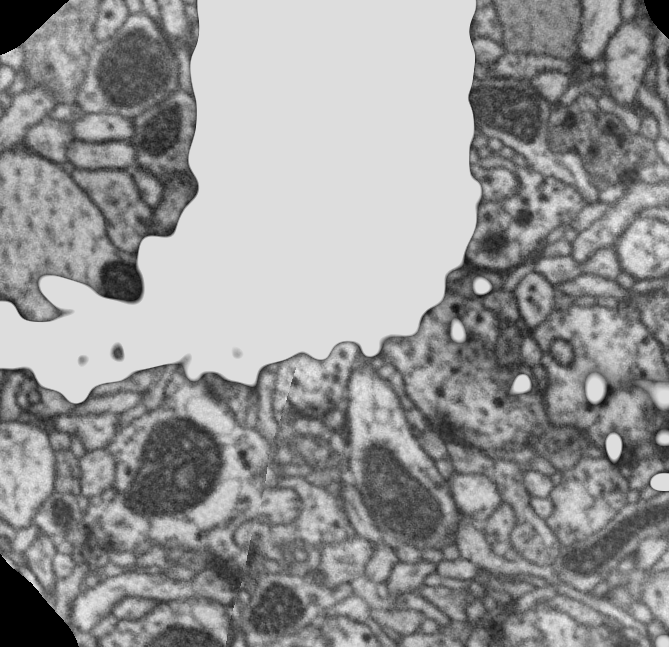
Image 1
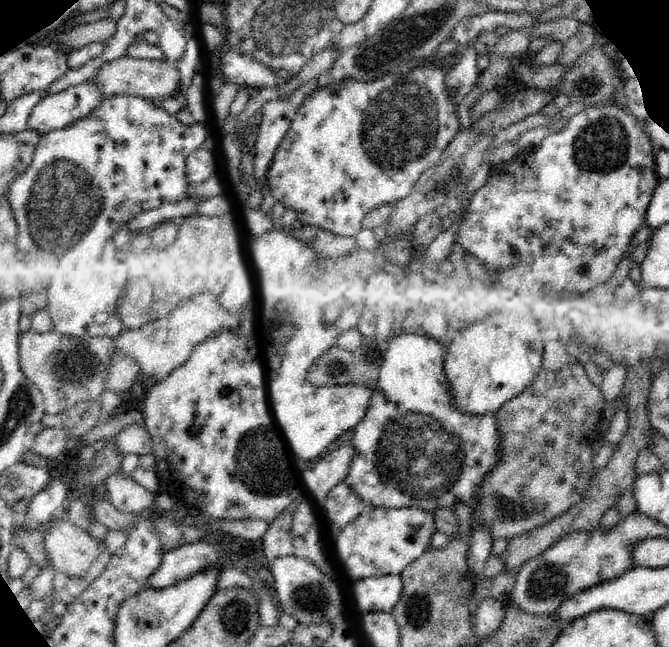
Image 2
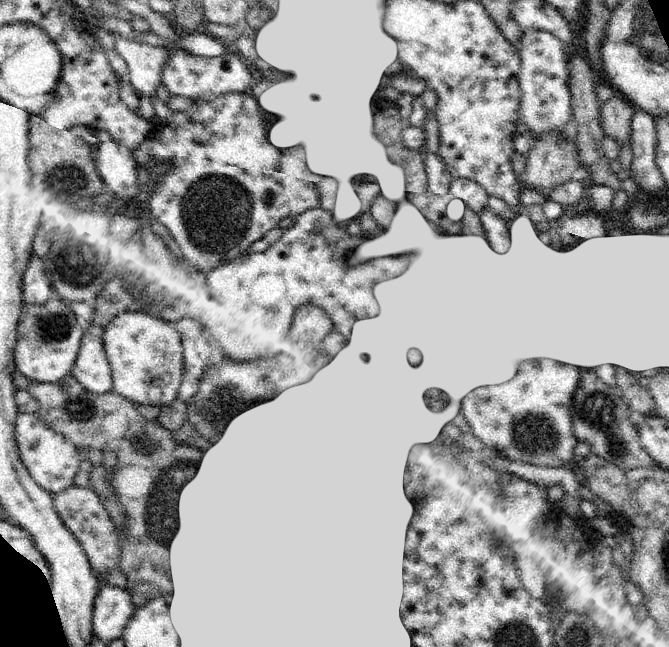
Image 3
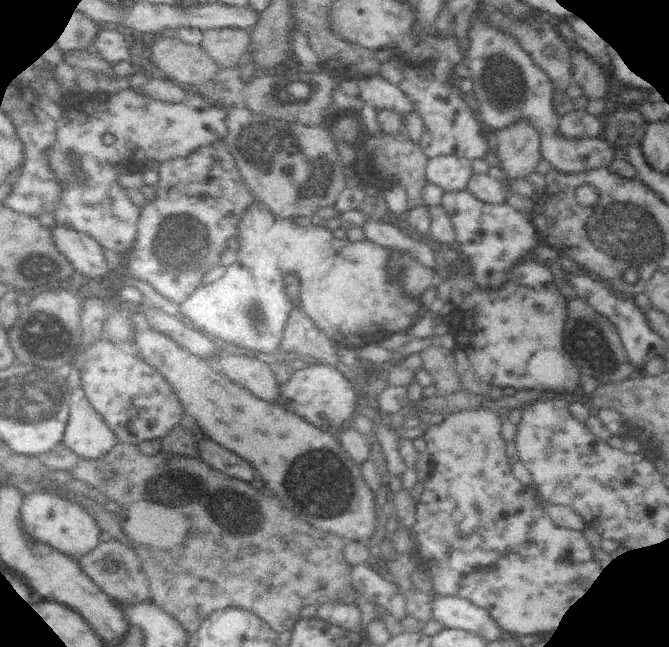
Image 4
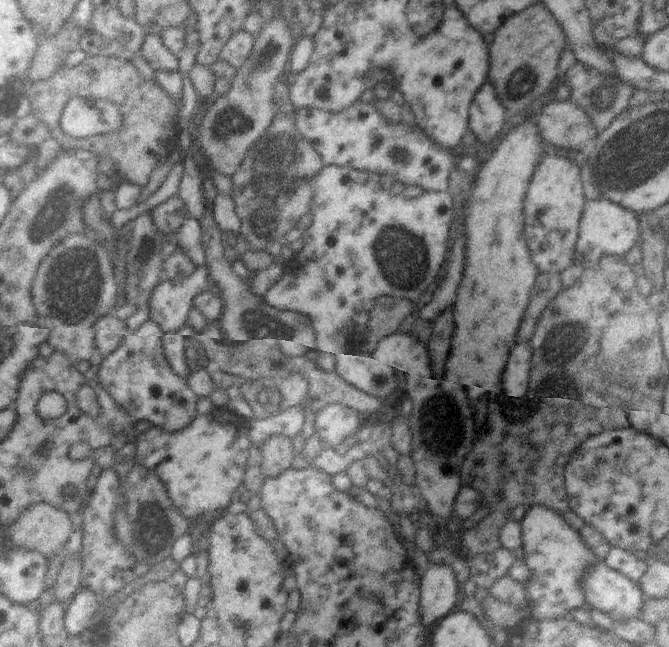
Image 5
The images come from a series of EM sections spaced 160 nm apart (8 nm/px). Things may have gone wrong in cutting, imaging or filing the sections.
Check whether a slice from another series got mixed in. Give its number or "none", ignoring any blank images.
1

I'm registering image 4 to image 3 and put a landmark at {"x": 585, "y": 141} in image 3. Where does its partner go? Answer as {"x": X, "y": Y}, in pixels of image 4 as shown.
{"x": 551, "y": 81}

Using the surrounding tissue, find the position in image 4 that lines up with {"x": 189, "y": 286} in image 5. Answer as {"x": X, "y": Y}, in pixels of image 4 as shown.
{"x": 423, "y": 181}

